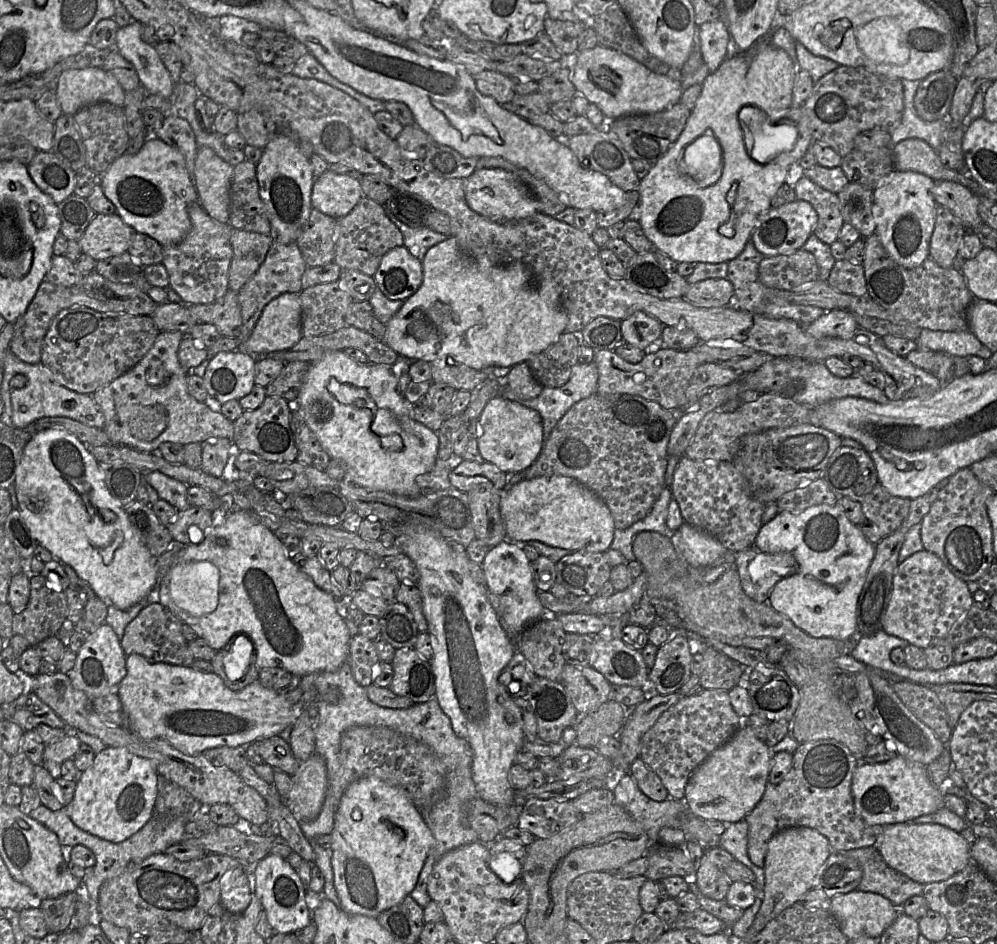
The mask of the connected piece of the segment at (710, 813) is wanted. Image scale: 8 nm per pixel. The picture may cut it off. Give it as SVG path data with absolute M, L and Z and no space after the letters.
M744 725L714 750L690 775L683 801L703 820L733 823L744 820L761 800L768 782L773 750Z

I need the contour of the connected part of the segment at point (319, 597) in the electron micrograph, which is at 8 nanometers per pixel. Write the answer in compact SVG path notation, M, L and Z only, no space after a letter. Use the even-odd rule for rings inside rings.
M240 510L232 512L219 528L208 527L204 534L205 538L200 544L191 543L175 554L175 560L170 570L158 582L159 602L183 623L189 624L199 638L203 638L211 648L218 652L230 648L231 641L236 637L247 636L253 644L254 661L259 670L278 667L299 676L313 672L333 672L348 660L351 636L343 619L340 602L329 593L318 588L312 579L300 570L297 563L287 555L285 548L272 531L257 521L250 512ZM219 539L225 539L225 546L219 544Z

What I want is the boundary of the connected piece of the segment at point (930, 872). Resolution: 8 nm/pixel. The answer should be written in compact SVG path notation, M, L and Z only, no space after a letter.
M935 823L889 824L878 835L874 847L890 868L922 885L946 880L972 861L966 839L959 832Z

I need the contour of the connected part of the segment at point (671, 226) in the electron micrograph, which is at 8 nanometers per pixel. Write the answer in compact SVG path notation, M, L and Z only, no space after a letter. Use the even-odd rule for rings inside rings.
M730 35L730 47L733 49L733 53L728 56L719 66L719 68L710 73L704 82L702 83L701 93L698 97L695 107L690 113L690 116L686 122L686 125L674 142L674 144L668 149L666 154L650 169L649 173L641 180L639 185L639 205L635 217L629 219L637 219L644 231L645 236L653 244L653 248L662 251L671 259L678 263L728 263L735 259L745 248L747 242L751 238L751 234L755 229L759 219L771 208L771 199L777 192L777 190L786 183L787 172L790 166L785 166L777 163L760 164L754 161L747 152L744 132L742 129L743 114L745 111L754 111L759 113L765 121L770 123L777 123L778 121L787 117L788 110L792 106L792 94L795 75L797 73L796 63L790 58L790 56L782 49L774 47L772 44L756 45L745 51L737 51L735 44ZM722 164L722 171L720 177L709 186L702 186L702 182L710 179L716 174Z

